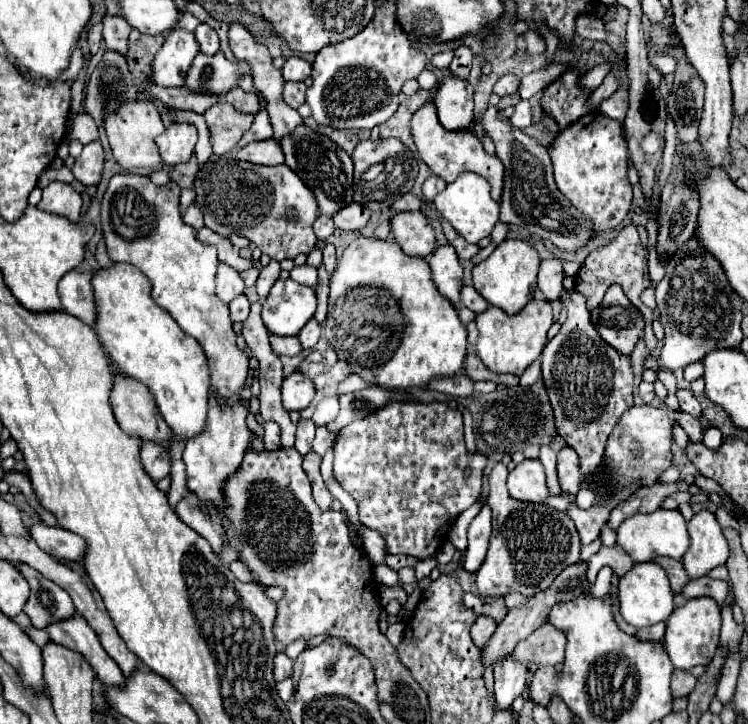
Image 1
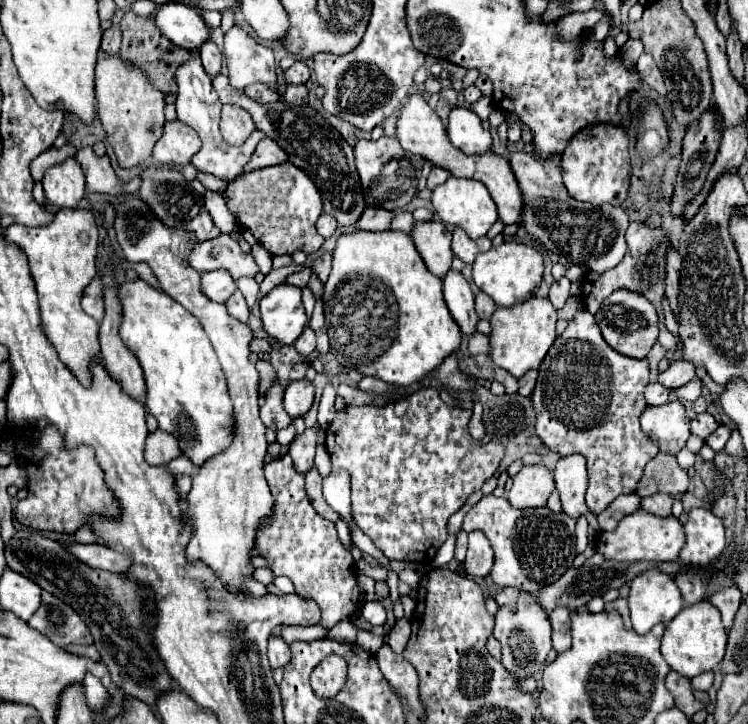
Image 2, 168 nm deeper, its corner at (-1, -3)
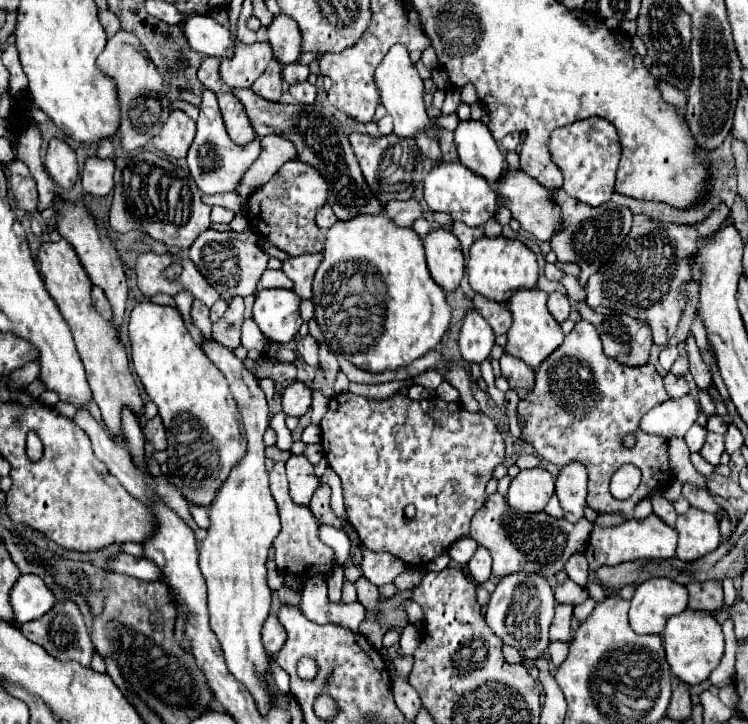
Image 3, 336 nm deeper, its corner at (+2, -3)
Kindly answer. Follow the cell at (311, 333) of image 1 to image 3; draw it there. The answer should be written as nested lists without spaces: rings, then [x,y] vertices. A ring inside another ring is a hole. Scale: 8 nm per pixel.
[[[307,335],[307,337],[297,341],[297,351],[299,351],[299,355],[303,357],[303,361],[307,365],[319,367],[319,345],[311,335]]]

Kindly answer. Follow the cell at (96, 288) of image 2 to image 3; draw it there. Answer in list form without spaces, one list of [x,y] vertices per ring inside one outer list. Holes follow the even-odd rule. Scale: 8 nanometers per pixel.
[[[93,287],[93,305],[95,305],[95,309],[97,309],[97,311],[107,319],[107,321],[111,321],[111,319],[113,319],[111,303],[107,301],[107,297],[105,297],[103,289],[99,289],[99,287]]]

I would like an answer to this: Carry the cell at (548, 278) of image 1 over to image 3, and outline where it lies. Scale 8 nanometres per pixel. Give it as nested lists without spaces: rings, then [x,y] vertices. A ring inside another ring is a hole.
[[[551,293],[549,295],[549,311],[555,317],[557,323],[563,323],[569,317],[569,299],[563,293]]]

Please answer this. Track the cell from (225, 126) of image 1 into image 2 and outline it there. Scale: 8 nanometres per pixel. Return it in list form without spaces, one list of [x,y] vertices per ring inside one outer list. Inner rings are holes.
[[[234,105],[222,107],[220,133],[228,145],[242,145],[254,129],[256,127],[248,111],[242,111],[242,107],[234,107]]]

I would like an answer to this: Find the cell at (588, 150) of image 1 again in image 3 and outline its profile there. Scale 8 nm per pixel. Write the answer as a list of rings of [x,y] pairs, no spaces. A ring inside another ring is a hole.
[[[591,117],[587,121],[553,129],[549,137],[549,153],[565,177],[563,191],[567,195],[589,205],[601,205],[611,199],[621,149],[615,125],[611,125],[607,119]]]

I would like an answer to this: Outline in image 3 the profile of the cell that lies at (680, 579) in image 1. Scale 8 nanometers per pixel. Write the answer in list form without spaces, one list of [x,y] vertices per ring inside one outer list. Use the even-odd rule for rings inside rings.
[[[705,581],[705,583],[689,583],[689,609],[707,611],[711,615],[723,609],[723,587],[721,581]]]

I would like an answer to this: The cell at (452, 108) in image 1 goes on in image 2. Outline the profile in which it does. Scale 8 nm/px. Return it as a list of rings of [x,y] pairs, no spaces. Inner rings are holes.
[[[460,105],[450,109],[446,133],[448,133],[450,143],[466,155],[486,153],[492,145],[490,131],[482,127],[480,117],[474,111]]]

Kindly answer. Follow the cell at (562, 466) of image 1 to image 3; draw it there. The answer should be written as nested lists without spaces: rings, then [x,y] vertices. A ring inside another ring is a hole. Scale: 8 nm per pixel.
[[[579,463],[561,467],[555,483],[555,495],[559,497],[559,503],[563,507],[563,513],[565,513],[563,517],[569,523],[577,523],[583,517],[583,509],[585,509],[587,471],[583,471]]]

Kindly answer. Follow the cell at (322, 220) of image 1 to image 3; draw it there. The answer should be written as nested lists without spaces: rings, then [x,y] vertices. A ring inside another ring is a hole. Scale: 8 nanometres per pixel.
[[[323,205],[323,207],[317,211],[317,227],[319,227],[321,231],[327,231],[335,221],[337,221],[337,217],[333,215],[333,209],[331,209],[331,207]]]

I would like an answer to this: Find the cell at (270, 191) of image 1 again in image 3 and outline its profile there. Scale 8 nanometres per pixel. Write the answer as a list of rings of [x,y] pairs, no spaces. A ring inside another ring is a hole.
[[[299,159],[287,161],[259,191],[247,201],[247,221],[257,227],[261,235],[267,235],[273,245],[289,255],[319,253],[323,251],[325,235],[315,225],[315,213],[327,201],[327,179],[315,171],[315,167],[301,163]]]

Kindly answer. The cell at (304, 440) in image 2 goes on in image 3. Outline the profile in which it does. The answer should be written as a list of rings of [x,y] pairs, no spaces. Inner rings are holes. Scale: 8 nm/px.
[[[291,455],[285,461],[285,467],[291,499],[301,507],[309,507],[311,495],[319,487],[319,479],[313,473],[313,465],[307,461],[305,455]]]

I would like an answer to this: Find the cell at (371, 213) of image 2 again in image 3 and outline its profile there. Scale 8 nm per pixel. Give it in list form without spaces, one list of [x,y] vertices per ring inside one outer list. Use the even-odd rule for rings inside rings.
[[[411,197],[407,201],[391,201],[387,205],[387,211],[383,213],[391,215],[391,219],[395,219],[399,225],[411,227],[413,221],[417,221],[423,215],[423,207],[415,197]]]

